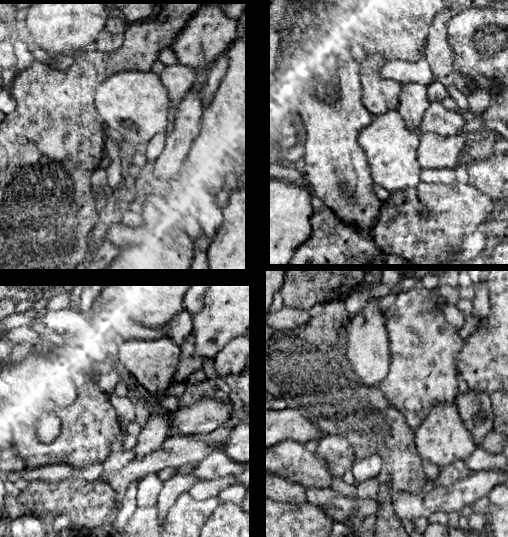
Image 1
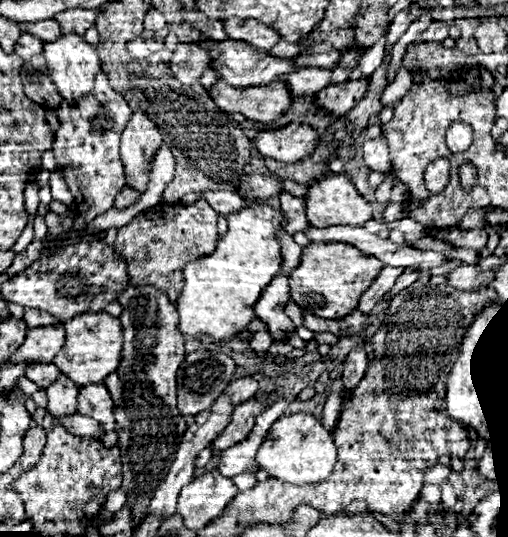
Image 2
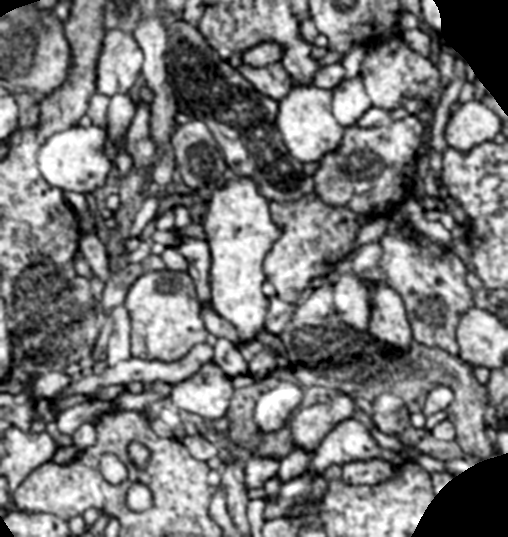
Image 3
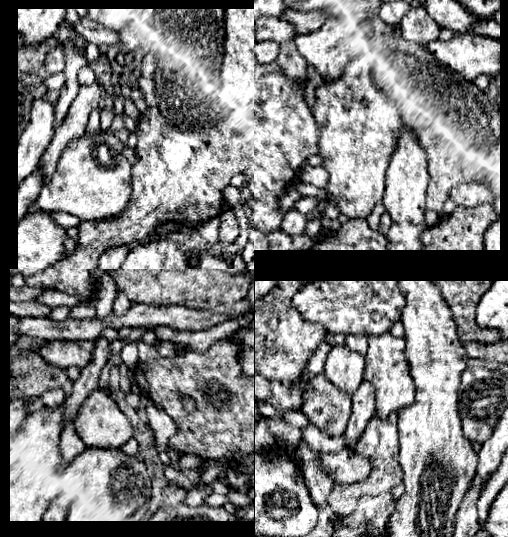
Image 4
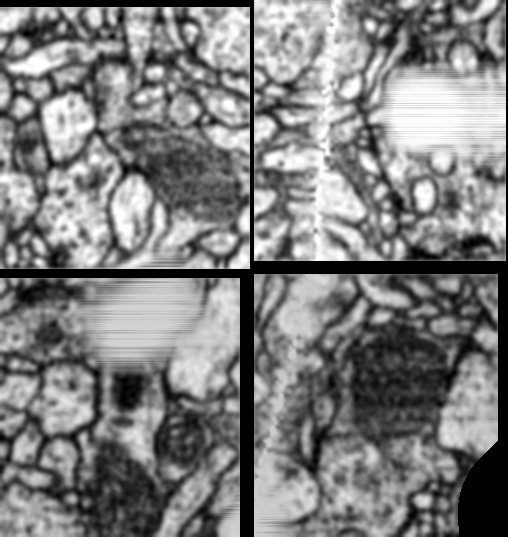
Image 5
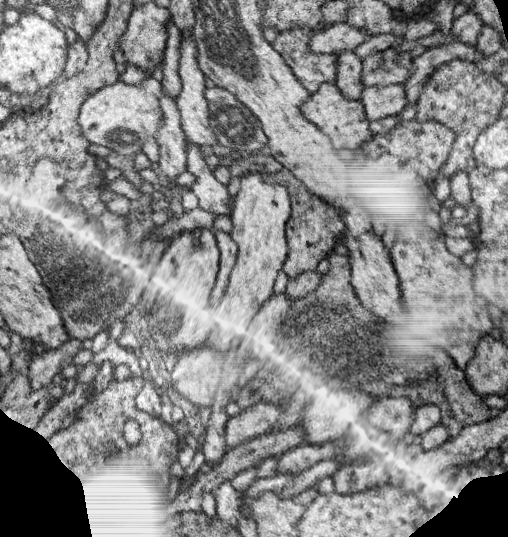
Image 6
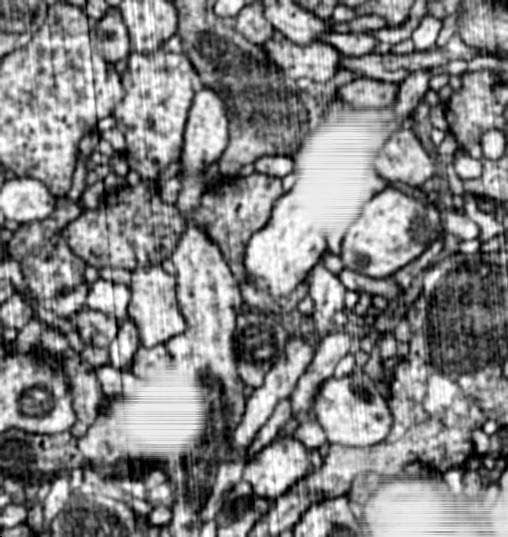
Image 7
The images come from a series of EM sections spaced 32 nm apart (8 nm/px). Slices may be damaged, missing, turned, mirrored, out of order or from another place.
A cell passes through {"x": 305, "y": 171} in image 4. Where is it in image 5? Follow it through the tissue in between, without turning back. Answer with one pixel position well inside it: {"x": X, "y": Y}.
{"x": 38, "y": 246}

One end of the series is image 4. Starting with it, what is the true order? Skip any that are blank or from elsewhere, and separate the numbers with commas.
4, 6, 7, 1, 5, 2, 3

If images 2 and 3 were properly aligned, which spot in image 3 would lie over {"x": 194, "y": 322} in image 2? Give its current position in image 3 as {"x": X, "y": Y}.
{"x": 241, "y": 197}

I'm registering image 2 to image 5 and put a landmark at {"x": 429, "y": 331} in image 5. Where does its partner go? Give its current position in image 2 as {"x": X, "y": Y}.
{"x": 453, "y": 282}

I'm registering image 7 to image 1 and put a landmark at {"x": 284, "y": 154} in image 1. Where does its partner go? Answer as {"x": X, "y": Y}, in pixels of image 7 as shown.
{"x": 259, "y": 321}

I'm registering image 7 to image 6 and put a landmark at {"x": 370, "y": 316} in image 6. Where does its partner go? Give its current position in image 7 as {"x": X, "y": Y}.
{"x": 226, "y": 109}

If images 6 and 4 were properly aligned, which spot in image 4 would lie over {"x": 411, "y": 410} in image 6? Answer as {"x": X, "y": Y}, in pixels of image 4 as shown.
{"x": 403, "y": 23}

